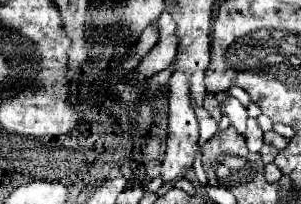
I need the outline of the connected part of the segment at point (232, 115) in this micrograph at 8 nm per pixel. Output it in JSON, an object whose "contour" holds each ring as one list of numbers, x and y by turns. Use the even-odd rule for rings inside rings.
{"contour":[[229,97,229,99,219,101,219,111,221,111,221,115,227,115,229,117,231,127,235,127,237,133,245,133,247,109,243,109,243,105,235,97]]}

